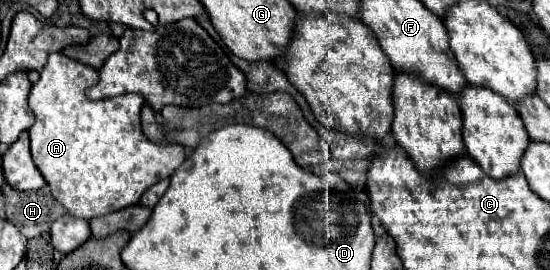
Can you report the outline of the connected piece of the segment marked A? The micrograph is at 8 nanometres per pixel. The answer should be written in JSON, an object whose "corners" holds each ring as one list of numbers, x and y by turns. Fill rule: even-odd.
{"corners":[[51,53,45,67,41,69,41,79,31,87,29,93,29,107,35,113,35,123,29,129,33,163,51,187,53,197,73,217,81,219,93,219,111,211,125,209,129,205,137,205,141,195,151,185,171,177,173,171,185,161,183,145,157,145,143,135,139,121,139,111,143,105,141,95,123,95,101,101,88,99,88,83,98,80,98,71,92,67,77,63,63,53]]}

